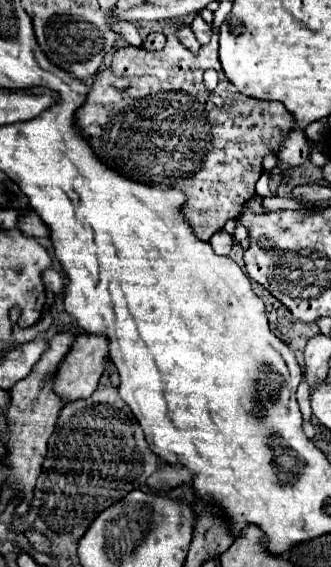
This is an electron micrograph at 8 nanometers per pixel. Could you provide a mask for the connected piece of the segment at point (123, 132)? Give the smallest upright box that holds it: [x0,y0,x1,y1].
[74,35,296,241]

